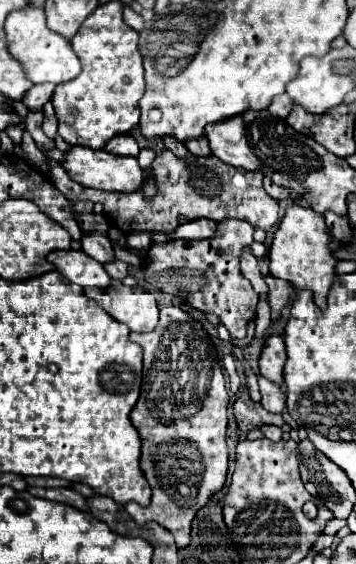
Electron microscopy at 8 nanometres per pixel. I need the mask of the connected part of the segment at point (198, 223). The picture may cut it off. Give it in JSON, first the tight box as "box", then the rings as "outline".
{"box":[165,219,217,239],"outline":[[[195,219],[179,225],[173,233],[165,233],[171,239],[209,239],[215,237],[217,223],[209,219]]]}

